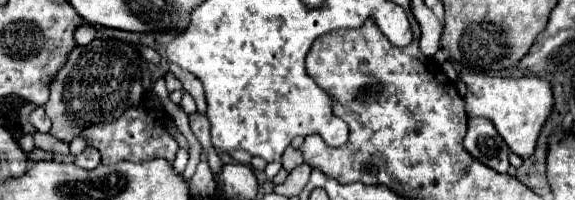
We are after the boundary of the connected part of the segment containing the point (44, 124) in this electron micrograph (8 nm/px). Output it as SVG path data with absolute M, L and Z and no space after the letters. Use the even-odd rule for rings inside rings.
M37 106L37 108L29 114L29 120L31 120L31 124L33 124L39 132L49 132L49 128L51 128L51 120L45 116L45 110L43 110L41 106Z

